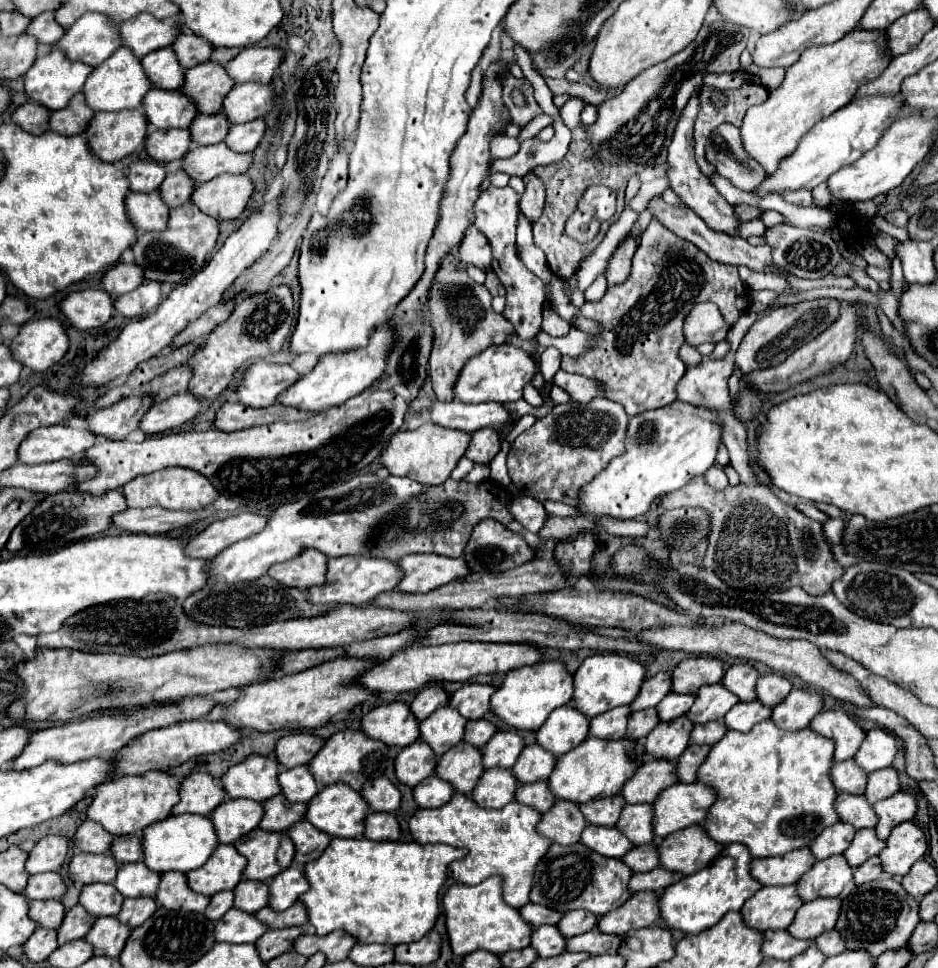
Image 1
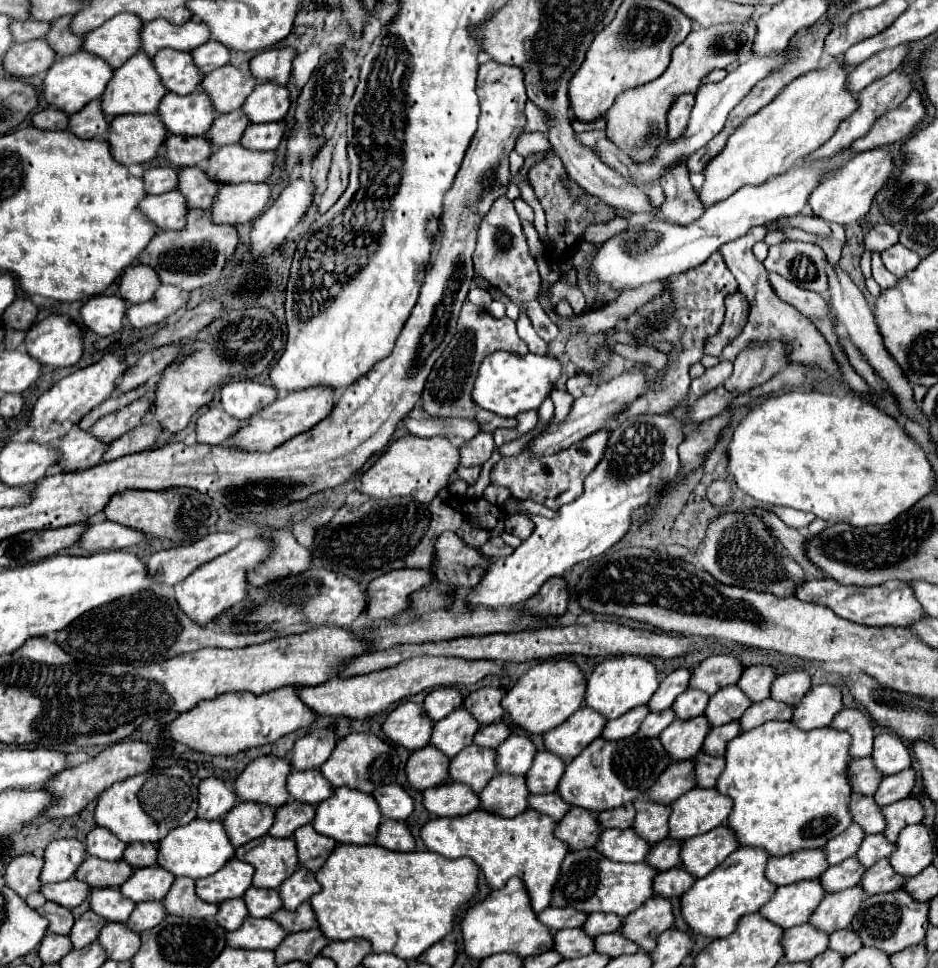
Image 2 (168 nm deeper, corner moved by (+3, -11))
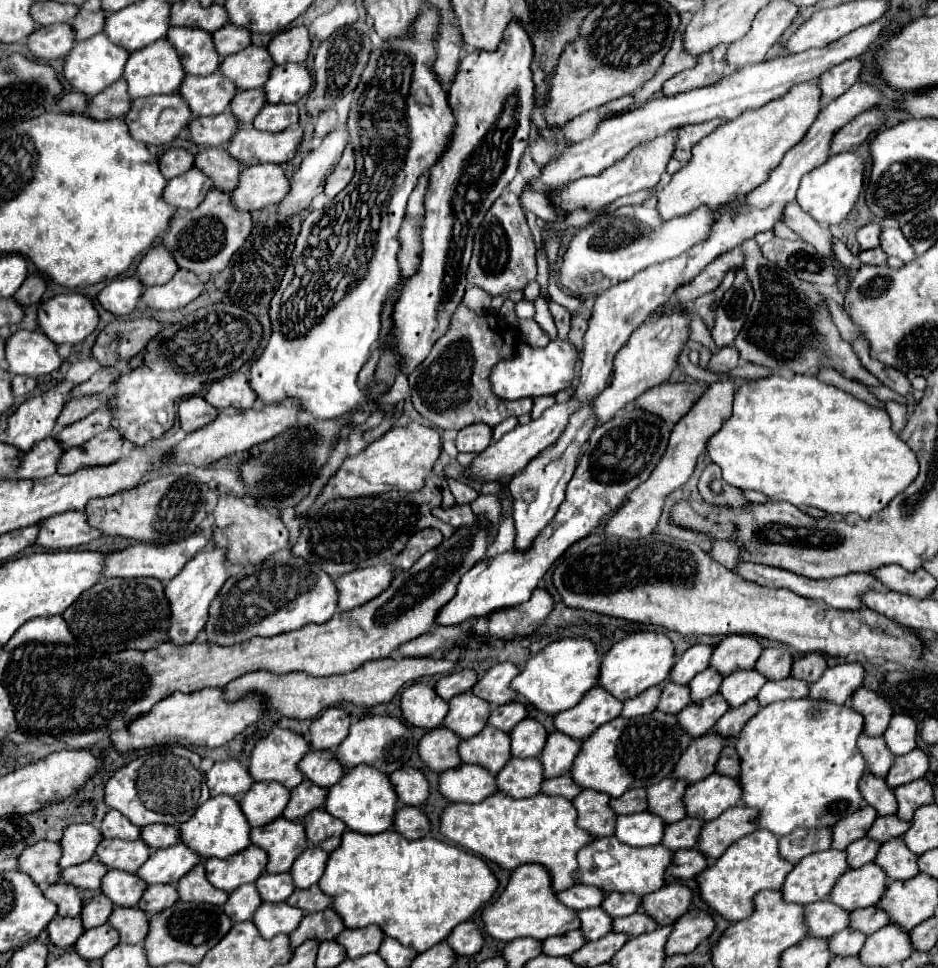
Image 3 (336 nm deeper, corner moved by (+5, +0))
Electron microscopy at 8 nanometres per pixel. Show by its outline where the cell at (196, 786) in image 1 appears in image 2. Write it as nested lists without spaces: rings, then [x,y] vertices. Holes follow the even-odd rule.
[[[208,777],[208,779],[200,781],[200,785],[198,785],[198,811],[196,811],[198,819],[218,821],[234,805],[236,805],[236,795],[234,795],[230,783],[216,779],[216,777]]]

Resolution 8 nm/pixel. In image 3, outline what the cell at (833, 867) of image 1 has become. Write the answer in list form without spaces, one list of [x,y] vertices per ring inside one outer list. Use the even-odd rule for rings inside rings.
[[[860,838],[858,842],[850,844],[846,848],[850,868],[860,868],[860,866],[872,862],[876,858],[876,854],[878,854],[878,848],[880,848],[880,844],[870,840],[870,838]]]

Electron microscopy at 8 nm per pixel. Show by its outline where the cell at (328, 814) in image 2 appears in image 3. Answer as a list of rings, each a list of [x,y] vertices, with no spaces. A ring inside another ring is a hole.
[[[360,764],[356,768],[350,768],[344,774],[344,778],[328,790],[324,808],[326,808],[326,812],[330,812],[332,816],[342,820],[348,828],[352,828],[356,832],[378,834],[378,832],[386,832],[392,828],[394,814],[398,808],[398,796],[394,792],[390,778],[384,772],[376,770],[374,766]]]

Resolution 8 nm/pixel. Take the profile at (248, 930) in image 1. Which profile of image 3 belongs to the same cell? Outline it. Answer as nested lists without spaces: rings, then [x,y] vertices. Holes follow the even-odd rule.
[[[264,902],[252,920],[264,938],[272,938],[276,934],[290,934],[292,930],[298,928],[302,918],[304,912],[300,908],[288,906],[286,902],[282,904]]]

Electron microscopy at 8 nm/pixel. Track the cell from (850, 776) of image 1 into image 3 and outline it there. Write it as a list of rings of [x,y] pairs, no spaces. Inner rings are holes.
[[[862,734],[858,738],[858,748],[860,748],[860,752],[862,752],[864,760],[866,760],[868,770],[872,774],[878,774],[878,776],[884,778],[888,774],[892,762],[894,762],[894,754],[890,754],[884,736],[874,738],[874,736]]]

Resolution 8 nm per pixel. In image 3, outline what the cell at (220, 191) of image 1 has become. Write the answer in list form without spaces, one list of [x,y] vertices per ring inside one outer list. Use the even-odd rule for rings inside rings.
[[[256,164],[242,170],[242,182],[232,192],[232,202],[240,210],[260,210],[276,206],[290,192],[290,178],[278,164]]]

